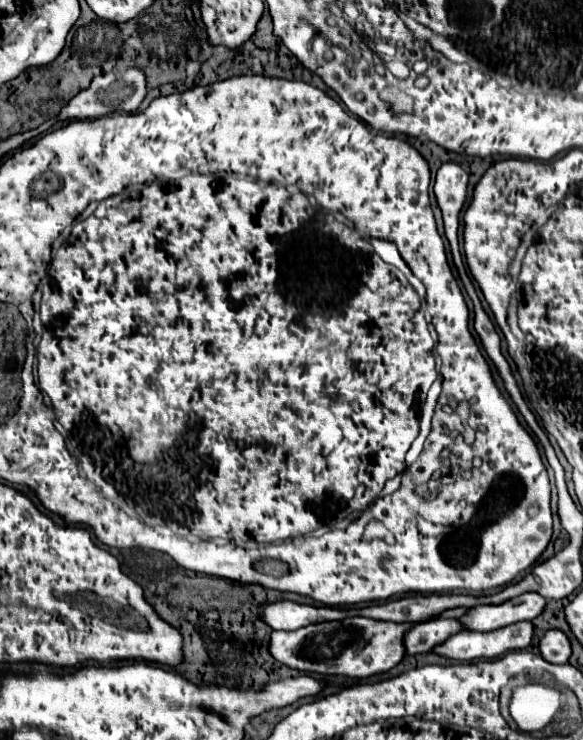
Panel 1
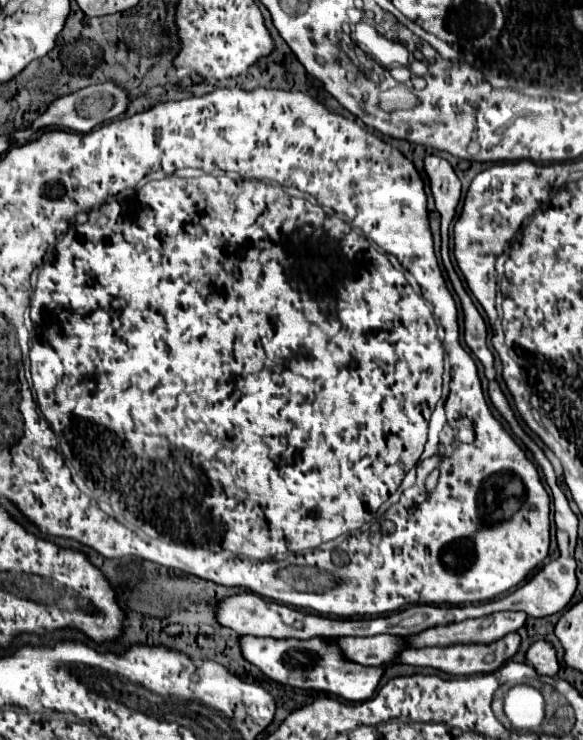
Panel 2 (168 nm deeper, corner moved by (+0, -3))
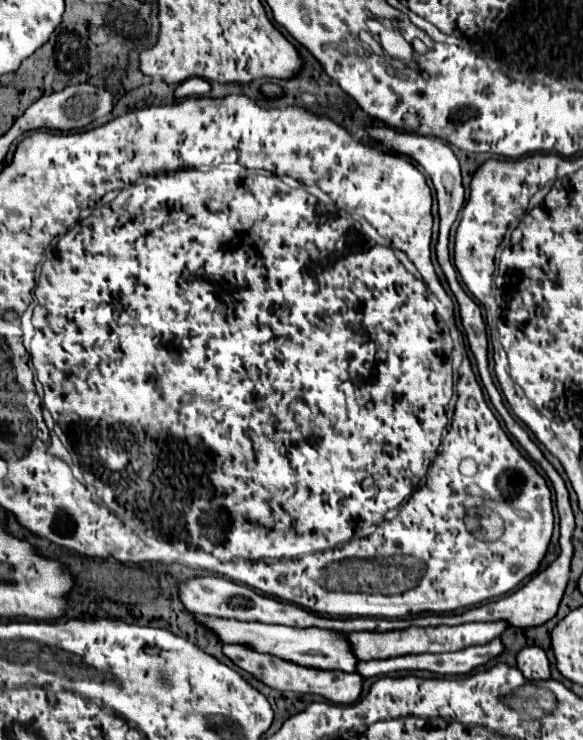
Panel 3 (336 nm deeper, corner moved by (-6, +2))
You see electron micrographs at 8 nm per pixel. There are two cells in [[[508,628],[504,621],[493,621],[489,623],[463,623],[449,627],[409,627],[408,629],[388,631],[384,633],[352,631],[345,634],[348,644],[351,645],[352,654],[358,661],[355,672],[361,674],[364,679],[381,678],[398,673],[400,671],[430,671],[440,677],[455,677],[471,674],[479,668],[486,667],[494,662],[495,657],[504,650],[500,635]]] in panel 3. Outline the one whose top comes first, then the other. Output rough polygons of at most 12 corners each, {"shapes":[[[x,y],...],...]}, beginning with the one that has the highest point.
{"shapes":[[[504,621],[345,634],[358,662],[500,638]],[[500,638],[441,654],[358,662],[364,679],[400,671],[471,674],[504,650]]]}

